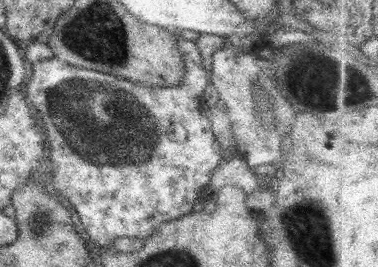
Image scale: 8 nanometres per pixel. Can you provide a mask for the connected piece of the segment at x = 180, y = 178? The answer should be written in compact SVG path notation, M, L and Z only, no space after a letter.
M188 30L181 31L181 34L177 37L177 50L183 60L185 72L182 83L169 88L152 88L151 86L141 85L141 82L131 82L131 77L129 79L117 79L117 77L113 77L111 74L103 74L91 69L67 65L67 63L63 63L53 56L50 59L29 64L32 75L31 80L25 87L24 99L34 108L37 118L46 132L49 142L52 185L68 199L71 207L75 209L78 215L79 221L83 226L83 231L97 245L112 249L115 240L125 236L145 240L155 232L155 228L159 228L166 221L177 219L178 217L191 213L193 204L196 203L197 197L201 194L202 187L209 182L211 173L219 166L219 160L224 156L222 150L219 148L216 137L211 131L210 121L204 111L199 108L199 100L197 100L203 95L207 81L207 74L202 66L200 54L194 43L198 37L199 34L197 32Z

